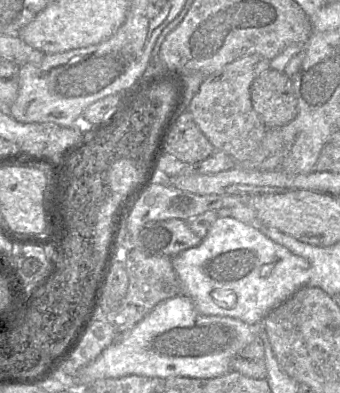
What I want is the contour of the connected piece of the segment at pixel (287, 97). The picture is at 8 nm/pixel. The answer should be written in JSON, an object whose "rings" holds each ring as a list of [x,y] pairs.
{"rings":[[[268,69],[250,87],[253,109],[267,128],[281,128],[297,115],[298,104],[290,78]]]}

